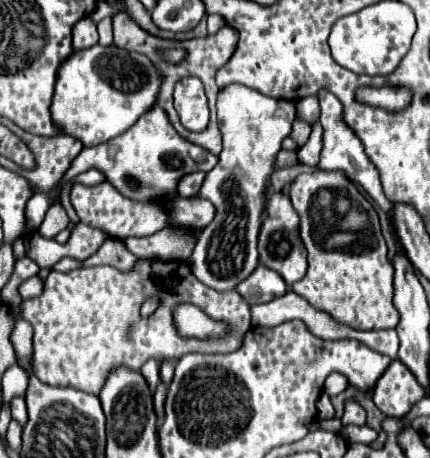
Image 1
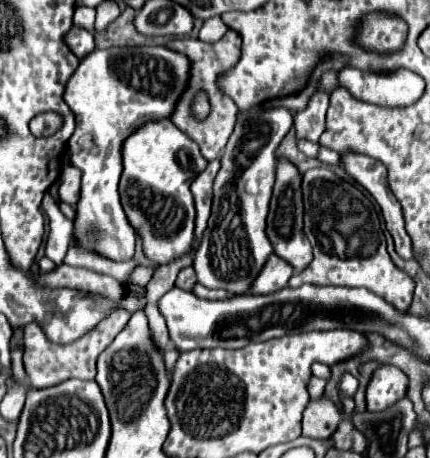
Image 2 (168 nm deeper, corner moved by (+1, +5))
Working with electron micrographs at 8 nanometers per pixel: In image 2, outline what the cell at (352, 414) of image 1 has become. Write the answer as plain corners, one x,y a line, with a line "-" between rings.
343,373
343,379
341,379
341,393
347,393
347,395
355,395
357,391
357,379
351,375
351,373

